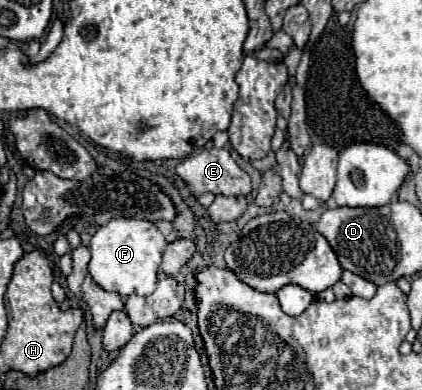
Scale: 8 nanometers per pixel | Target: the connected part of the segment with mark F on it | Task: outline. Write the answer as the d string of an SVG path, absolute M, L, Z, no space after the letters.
M112 218L108 224L100 226L90 240L90 276L98 286L120 296L130 294L152 294L156 288L156 272L166 248L164 234L148 220L138 218Z

